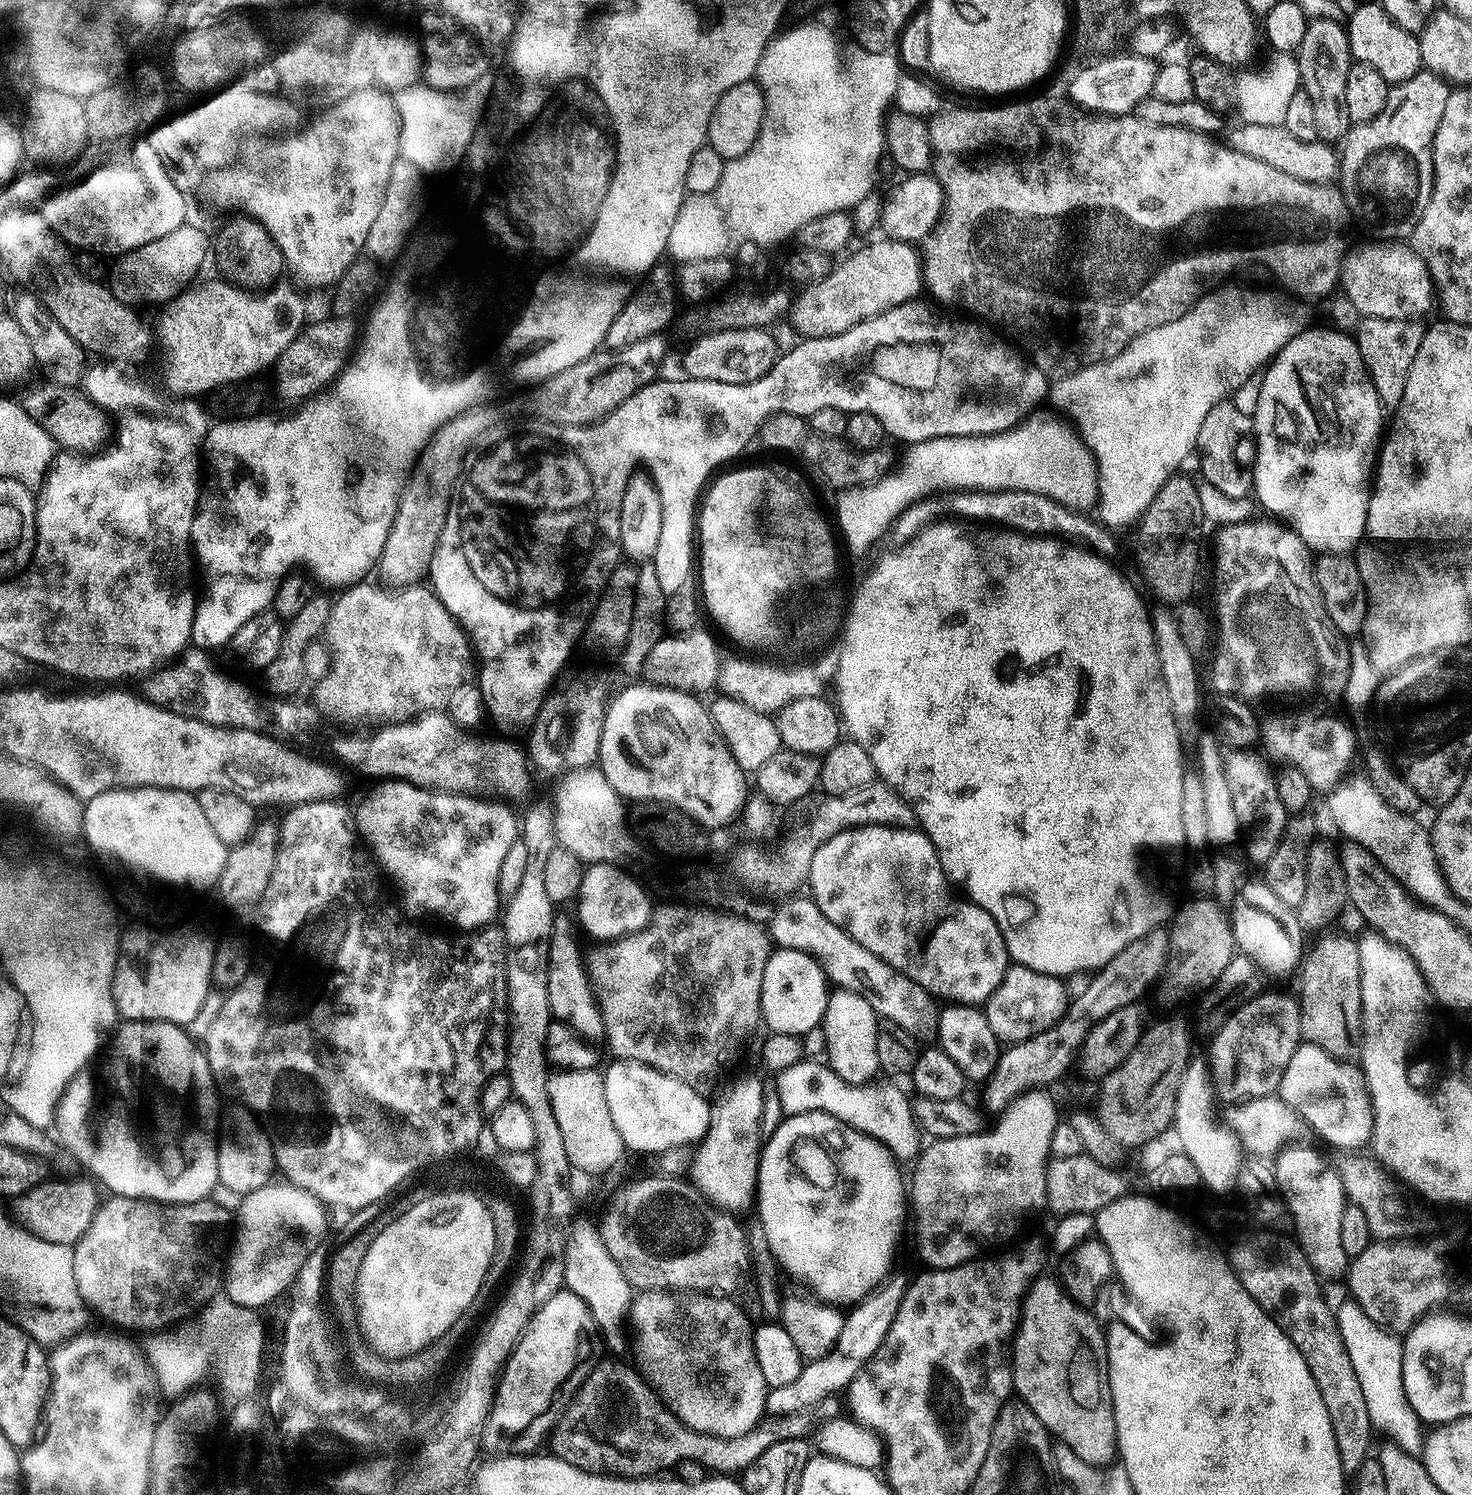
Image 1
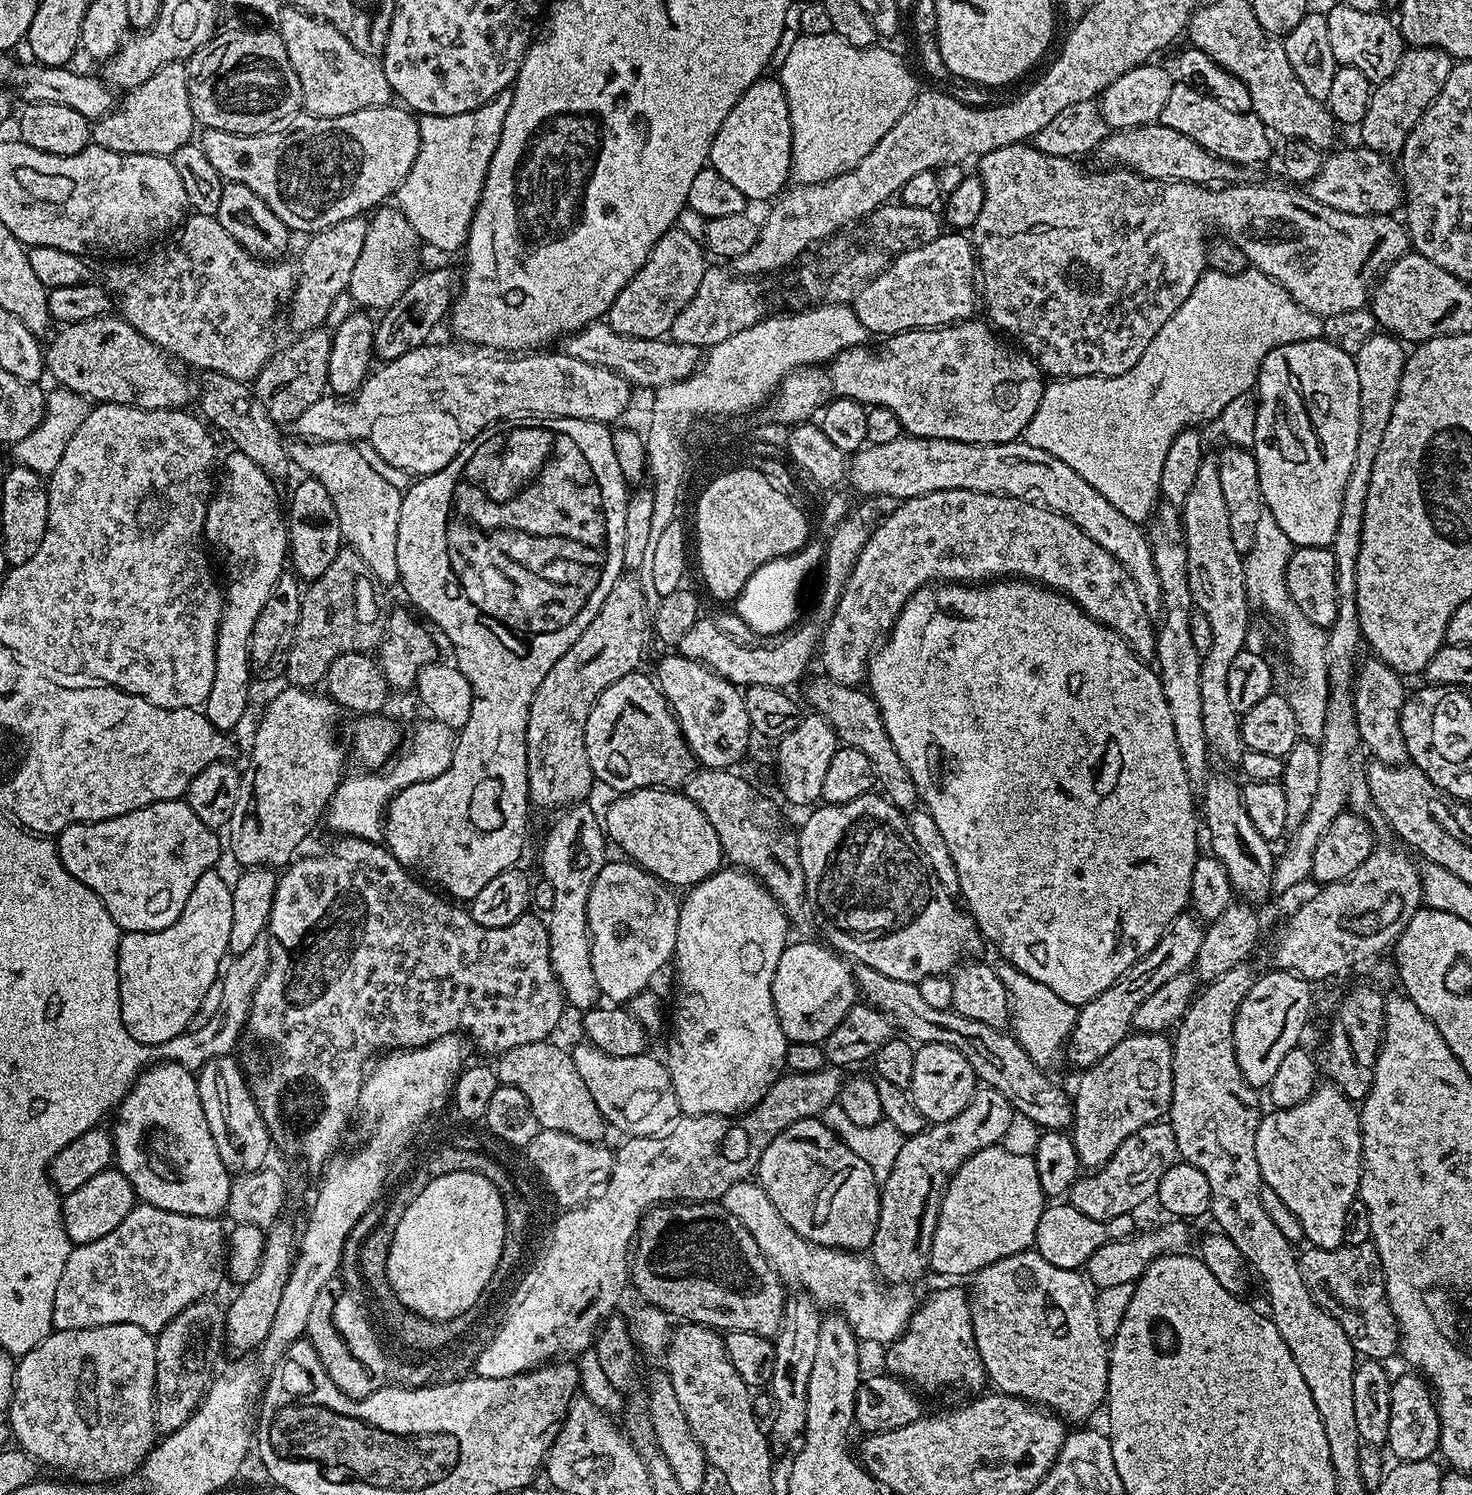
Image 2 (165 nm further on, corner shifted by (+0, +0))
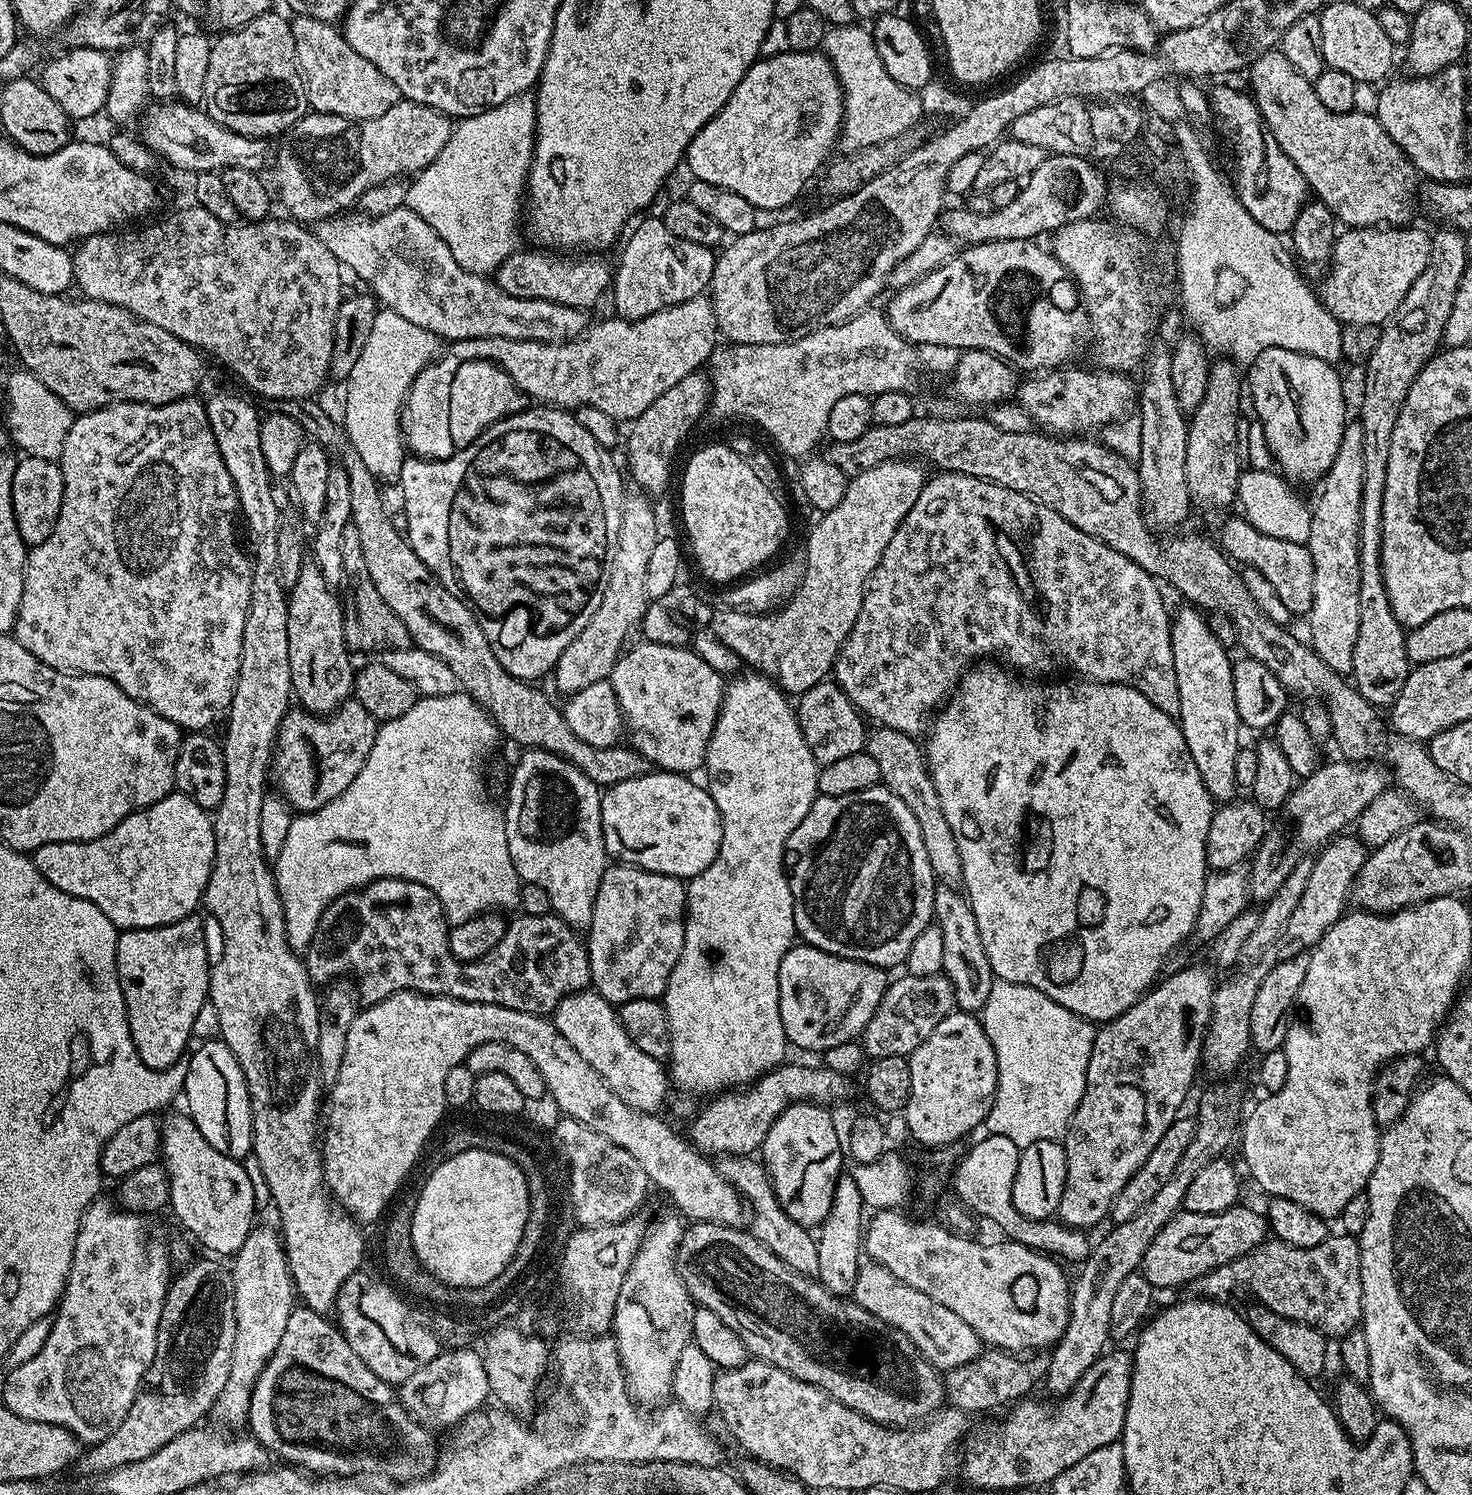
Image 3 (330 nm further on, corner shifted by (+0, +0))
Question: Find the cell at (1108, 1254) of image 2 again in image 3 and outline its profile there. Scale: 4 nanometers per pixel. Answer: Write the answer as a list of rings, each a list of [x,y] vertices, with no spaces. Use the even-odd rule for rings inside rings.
[[[1237,1206],[1218,1214],[1194,1214],[1181,1210],[1174,1219],[1166,1222],[1166,1226],[1162,1226],[1162,1230],[1158,1230],[1158,1238],[1154,1238],[1154,1242],[1150,1242],[1150,1250],[1146,1250],[1146,1258],[1142,1265],[1142,1275],[1146,1278],[1146,1282],[1150,1282],[1153,1289],[1156,1290],[1176,1288],[1179,1284],[1191,1285],[1192,1281],[1198,1279],[1202,1274],[1222,1266],[1226,1262],[1234,1262],[1248,1252],[1253,1252],[1264,1243],[1269,1232],[1267,1219],[1261,1213],[1259,1216],[1252,1208]]]

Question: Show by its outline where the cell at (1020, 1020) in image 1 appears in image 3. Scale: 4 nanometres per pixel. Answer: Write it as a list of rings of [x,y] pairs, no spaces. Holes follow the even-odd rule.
[[[937,883],[932,907],[934,923],[942,930],[943,975],[954,990],[955,1007],[962,1012],[983,1013],[986,998],[990,998],[993,975],[986,950],[982,947],[982,937],[978,935],[978,922],[974,922],[974,910],[963,891],[950,885]]]

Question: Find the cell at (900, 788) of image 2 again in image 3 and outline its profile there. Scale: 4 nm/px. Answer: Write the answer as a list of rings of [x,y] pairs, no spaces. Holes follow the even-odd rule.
[[[876,726],[867,733],[866,750],[874,762],[878,762],[878,774],[880,784],[890,789],[906,807],[910,814],[918,822],[918,830],[922,830],[922,846],[926,846],[926,854],[930,858],[932,875],[937,881],[950,885],[951,888],[959,889],[964,882],[964,871],[962,870],[962,858],[958,854],[958,842],[954,842],[954,830],[950,830],[950,822],[946,822],[946,814],[942,814],[942,802],[938,802],[938,790],[934,790],[934,782],[928,773],[928,761],[924,759],[924,749],[918,743],[917,737],[902,734],[902,730],[894,730],[883,726]]]

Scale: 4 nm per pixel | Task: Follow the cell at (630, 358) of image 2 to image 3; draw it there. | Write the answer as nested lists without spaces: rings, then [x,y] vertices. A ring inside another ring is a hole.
[[[407,206],[390,214],[365,216],[337,214],[315,225],[316,237],[334,254],[345,269],[368,283],[367,291],[387,311],[402,314],[406,322],[422,326],[441,341],[508,338],[558,344],[578,339],[590,325],[583,308],[562,306],[558,302],[514,298],[493,279],[468,272],[450,254],[450,246],[438,238],[434,226],[418,218]]]

